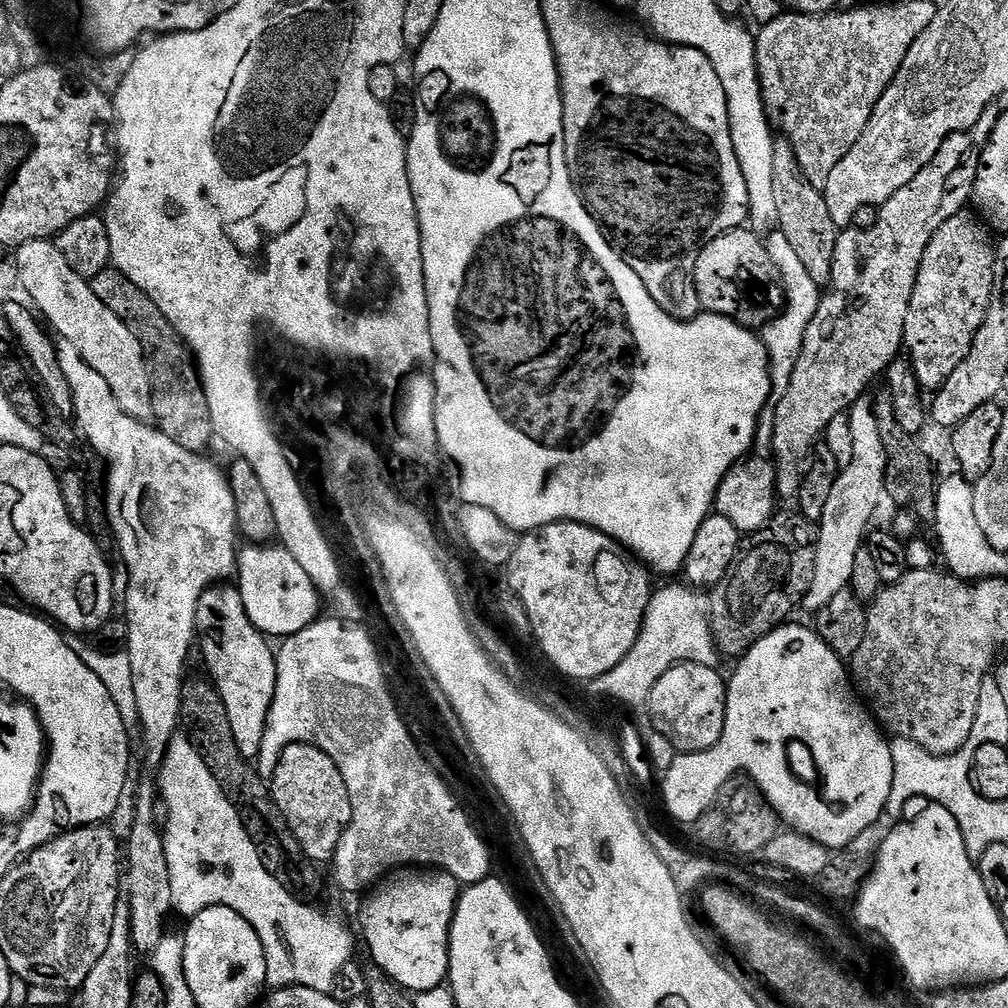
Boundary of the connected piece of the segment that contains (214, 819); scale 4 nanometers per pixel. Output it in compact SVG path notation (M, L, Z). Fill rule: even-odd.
M177 734L173 736L168 751L164 753L164 760L160 763L158 769L158 792L166 802L166 807L169 811L168 820L162 824L162 831L164 833L166 862L170 866L170 886L172 887L173 909L175 909L177 913L181 912L184 918L191 918L202 914L202 910L213 908L216 904L234 910L234 914L242 914L242 918L246 918L246 922L250 922L250 926L254 926L254 930L258 934L258 938L264 947L264 953L266 954L266 974L268 975L267 987L269 989L275 990L277 988L298 987L328 993L330 986L334 982L334 974L338 974L338 970L342 970L342 966L346 966L353 959L351 930L348 929L342 921L335 920L334 917L327 916L326 913L319 912L316 908L311 908L311 906L308 905L311 903L293 896L288 889L282 886L282 882L278 882L278 878L274 878L274 874L270 874L266 870L266 866L262 862L262 858L258 854L258 850L254 846L250 834L246 834L246 826L242 826L242 818L238 818L238 810L234 810L234 806L226 798L226 794L222 794L222 786L218 786L218 782L214 782L214 774L210 774L206 762L202 762L198 750L188 741L187 735Z

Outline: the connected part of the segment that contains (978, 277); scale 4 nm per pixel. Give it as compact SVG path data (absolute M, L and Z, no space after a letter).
M967 211L959 212L954 218L938 226L934 238L930 238L930 246L926 246L926 254L922 254L920 269L910 294L903 347L908 359L912 361L920 387L924 390L938 390L944 385L944 379L958 370L962 358L972 349L972 342L988 309L996 257L994 240L991 240L993 237L989 229L975 215L968 215Z

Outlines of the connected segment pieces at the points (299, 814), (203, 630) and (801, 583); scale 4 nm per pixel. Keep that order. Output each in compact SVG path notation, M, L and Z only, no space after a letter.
M288 744L270 778L270 791L304 853L313 862L331 861L342 842L342 834L352 821L350 794L342 770L334 766L334 758L312 744Z
M213 586L204 591L198 598L196 611L196 635L198 648L204 651L204 660L208 663L207 675L220 692L222 702L226 706L226 714L230 718L230 730L234 730L234 742L238 742L238 750L250 762L255 761L262 750L262 738L266 734L266 722L276 697L276 657L263 632L259 632L250 622L246 614L246 606L240 597L239 587Z
M796 510L779 511L773 515L770 522L766 528L745 537L730 570L723 576L722 582L712 590L709 599L711 630L717 651L721 655L738 658L766 633L785 623L791 617L789 615L792 610L799 607L813 581L814 569L817 566L817 527Z

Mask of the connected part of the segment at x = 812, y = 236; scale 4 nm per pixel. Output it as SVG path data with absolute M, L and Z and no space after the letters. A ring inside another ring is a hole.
M776 138L773 148L773 188L775 209L778 210L778 228L798 254L799 261L805 266L813 282L819 286L827 285L832 279L832 263L834 262L838 226L834 218L830 218L830 209L826 206L823 191L814 187L810 178L802 174L802 166L798 166L798 158L788 140Z

